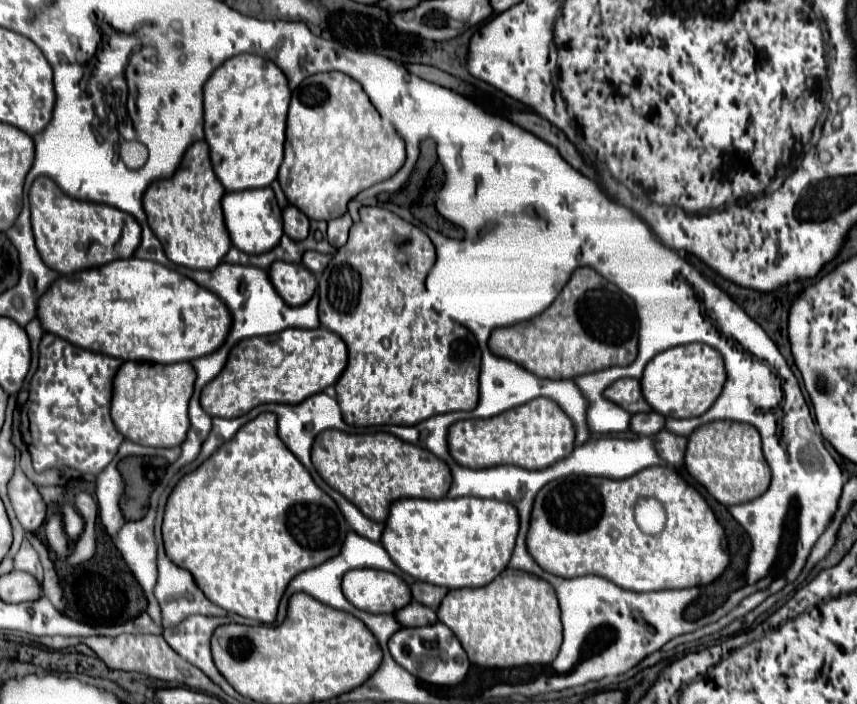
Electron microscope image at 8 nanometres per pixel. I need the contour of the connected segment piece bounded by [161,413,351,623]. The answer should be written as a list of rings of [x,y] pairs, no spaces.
[[[261,413],[245,423],[233,439],[223,443],[195,471],[179,479],[167,499],[161,533],[167,557],[193,575],[195,585],[211,603],[227,613],[273,623],[287,583],[307,567],[315,567],[337,555],[349,529],[335,501],[315,485],[309,471],[279,441],[275,415]]]

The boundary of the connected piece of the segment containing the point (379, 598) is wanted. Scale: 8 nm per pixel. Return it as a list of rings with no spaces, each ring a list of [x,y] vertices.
[[[353,569],[343,577],[343,595],[351,605],[367,613],[395,613],[411,601],[409,585],[377,569]]]

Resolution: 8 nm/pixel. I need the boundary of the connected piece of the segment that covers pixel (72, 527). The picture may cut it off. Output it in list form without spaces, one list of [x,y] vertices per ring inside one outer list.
[[[61,507],[61,515],[63,515],[63,527],[65,527],[65,533],[71,537],[71,539],[77,539],[83,531],[83,517],[75,511],[71,511],[71,507]]]

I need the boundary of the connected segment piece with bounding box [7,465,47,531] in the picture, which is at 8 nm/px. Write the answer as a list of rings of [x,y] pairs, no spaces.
[[[19,465],[15,469],[15,475],[11,477],[7,493],[23,529],[25,531],[39,529],[39,525],[45,521],[47,505],[43,503],[43,497],[39,495],[37,485],[21,471]]]

